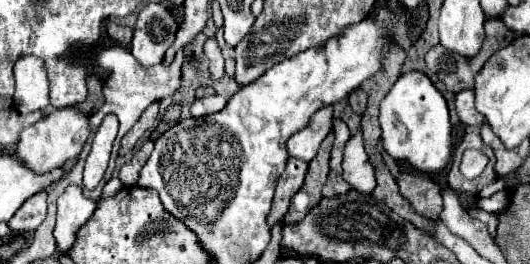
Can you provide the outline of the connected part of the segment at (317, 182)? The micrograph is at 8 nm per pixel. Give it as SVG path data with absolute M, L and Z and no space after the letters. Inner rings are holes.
M331 132L323 140L317 156L309 162L305 184L301 188L309 196L309 206L317 206L317 202L321 202L321 188L325 186L325 180L327 180L327 174L329 174L329 154L331 154L333 138L335 138L335 134Z

